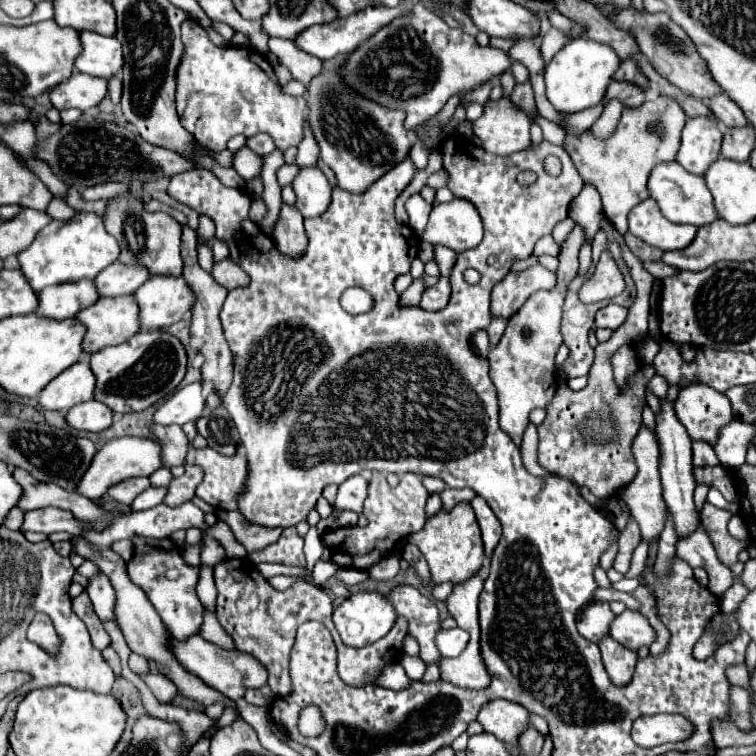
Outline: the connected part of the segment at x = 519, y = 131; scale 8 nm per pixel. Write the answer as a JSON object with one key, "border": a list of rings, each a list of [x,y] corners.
{"border":[[[501,98],[485,104],[485,114],[473,122],[473,132],[481,140],[483,150],[507,156],[529,146],[529,126],[531,120],[509,98]]]}

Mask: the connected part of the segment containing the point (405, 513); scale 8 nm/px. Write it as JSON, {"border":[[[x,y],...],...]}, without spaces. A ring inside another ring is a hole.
{"border":[[[375,472],[371,482],[369,482],[368,496],[364,502],[364,513],[368,520],[365,528],[359,526],[345,526],[345,528],[335,528],[327,530],[321,536],[323,542],[323,556],[321,560],[333,562],[339,568],[359,568],[359,570],[371,570],[381,558],[389,556],[395,550],[395,544],[399,538],[407,538],[409,534],[417,532],[423,528],[427,514],[425,514],[425,504],[427,504],[429,492],[423,488],[421,478],[415,474],[405,474],[401,476],[401,482],[391,488],[385,480],[385,474]]]}

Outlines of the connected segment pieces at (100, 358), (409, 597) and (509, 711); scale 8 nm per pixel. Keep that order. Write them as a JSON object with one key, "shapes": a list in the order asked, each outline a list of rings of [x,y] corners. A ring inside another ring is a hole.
{"shapes":[[[[139,330],[123,344],[107,346],[91,354],[91,370],[97,378],[93,398],[117,414],[141,412],[175,392],[185,376],[185,366],[185,348],[175,336],[161,330]]],[[[401,584],[391,588],[387,600],[395,608],[397,616],[407,618],[409,634],[419,642],[419,658],[425,664],[435,664],[441,658],[441,652],[435,644],[435,636],[441,630],[439,608],[433,598],[423,596],[417,588]]],[[[491,700],[483,704],[477,720],[485,732],[493,734],[505,744],[517,744],[517,736],[529,726],[529,712],[509,700]]]]}

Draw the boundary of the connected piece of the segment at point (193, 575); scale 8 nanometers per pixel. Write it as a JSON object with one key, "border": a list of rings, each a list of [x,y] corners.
{"border":[[[143,536],[133,538],[133,556],[129,560],[129,578],[145,590],[147,598],[159,612],[165,628],[177,640],[185,640],[193,634],[199,634],[201,624],[203,624],[205,610],[195,594],[199,570],[201,570],[201,566],[189,566],[183,560],[179,548],[175,548],[173,544],[155,546],[155,544],[149,544],[149,538],[143,538]]]}

